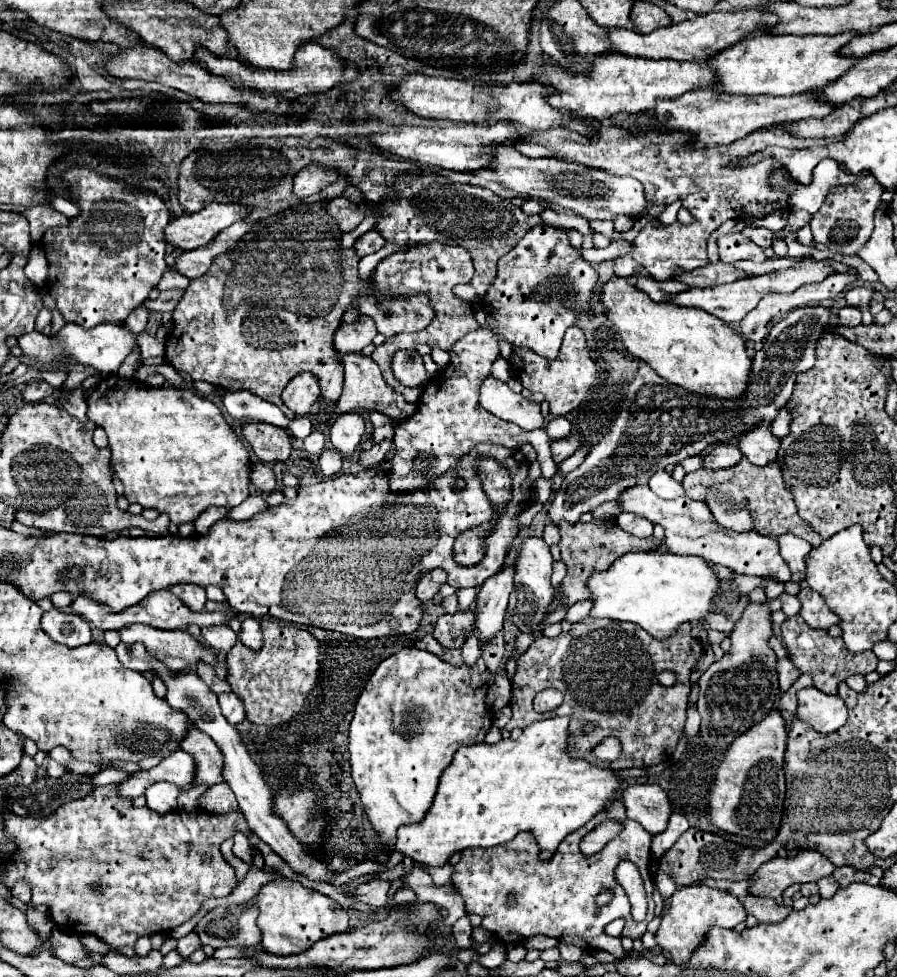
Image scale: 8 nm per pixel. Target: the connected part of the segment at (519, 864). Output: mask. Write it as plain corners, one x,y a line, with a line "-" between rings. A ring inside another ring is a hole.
614,800
614,804
606,808
606,812
600,812
600,816
594,816
594,820
586,822
582,828
578,828
578,832
566,836
566,840
562,840
558,852
554,852
550,860
542,860
538,856
538,846
534,844
532,836
526,836
526,832
518,834
512,842
498,848
468,848
466,852
462,852
460,862
452,870
452,884
464,898
466,912
478,914
482,918
482,928
502,942
506,942
506,936
512,938
512,934
520,940
544,934
556,938
558,942
580,946
582,950
606,950
616,960
622,960
626,956
626,950
622,948
622,938
642,938
646,932
646,924
654,918
654,882
648,866
650,842
652,836
636,820
630,820
626,816
622,800
-
606,820
620,822
620,834
614,840
608,840
608,844
598,854
584,856
580,852
582,838
-
622,860
634,862
640,868
644,880
648,914
646,920
638,924
630,916
630,902
624,888
614,878
614,868
-
602,890
612,890
614,894
614,898
606,906
596,904
596,896
-
512,894
514,902
508,900
508,896
-
616,918
626,920
622,938
612,938
606,934
606,924

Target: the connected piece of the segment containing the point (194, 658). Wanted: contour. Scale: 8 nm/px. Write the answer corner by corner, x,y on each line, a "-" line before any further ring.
136,624
134,628
124,628
120,636
128,644
142,640
146,648
150,648
150,652
154,652
154,656
158,656
158,660
162,660
170,670
182,670
198,662
206,662
212,668
218,664
218,656
214,652
206,650
202,642
182,630
162,632
158,628

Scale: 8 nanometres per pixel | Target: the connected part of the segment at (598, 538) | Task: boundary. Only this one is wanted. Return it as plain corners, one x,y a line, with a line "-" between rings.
600,518
600,520
592,520
588,524
564,524
560,528
560,536
562,540
559,541
558,546
560,549
561,560
564,561
567,574
560,586
560,590
564,592
564,602
568,606
580,602
580,600
588,600
590,598
590,590
586,586
588,578
594,574
594,572
602,572
606,568
610,568
614,564
614,560
622,554
628,554
628,552
638,552
638,550
652,550
652,548
660,548
662,546
662,540
658,538
636,538
636,536
630,536
628,532
624,532
622,528
618,528
616,520
606,520
606,518

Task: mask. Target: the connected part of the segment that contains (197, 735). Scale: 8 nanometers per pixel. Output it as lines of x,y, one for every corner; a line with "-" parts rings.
188,728
186,736
180,742
184,752
190,752
194,760
198,760
198,776
194,778
194,786
206,784
214,786
222,782
222,752
208,734
200,732
198,728

